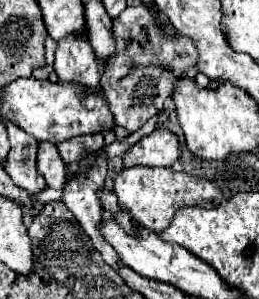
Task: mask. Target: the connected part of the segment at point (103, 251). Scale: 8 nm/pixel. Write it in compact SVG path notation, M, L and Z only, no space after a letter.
M99 158L93 168L81 172L73 180L67 180L63 186L63 202L79 220L87 236L91 238L95 250L103 256L103 260L117 270L121 266L121 258L113 250L113 246L103 238L99 224L101 224L101 200L97 190L105 182L107 176L107 160Z

